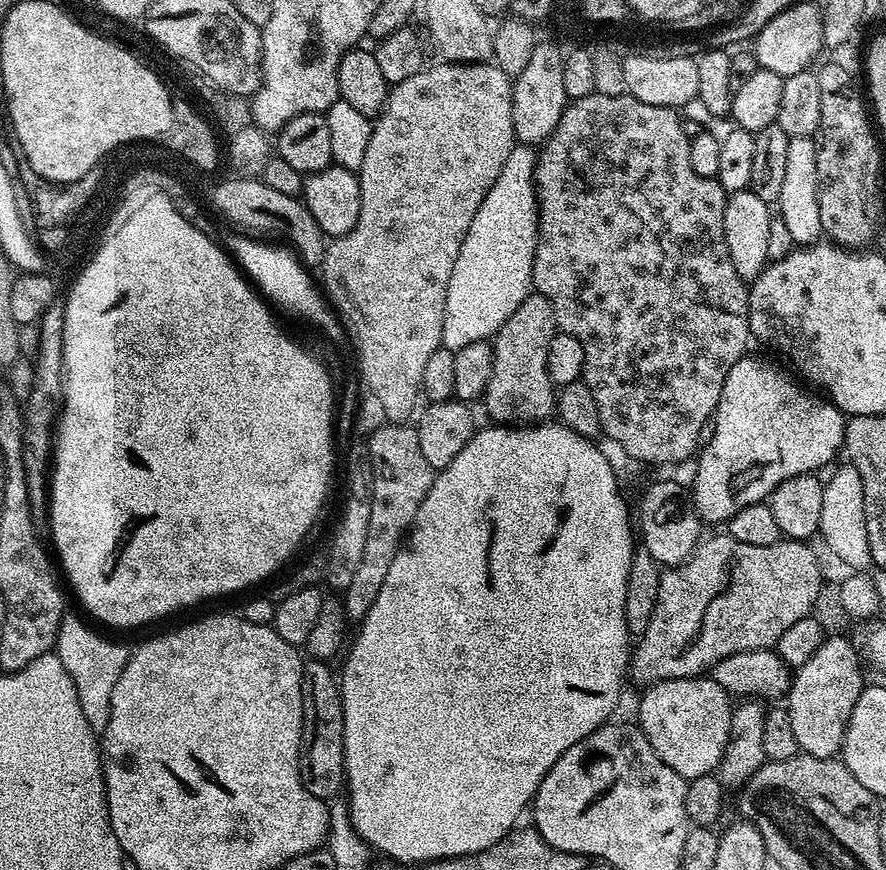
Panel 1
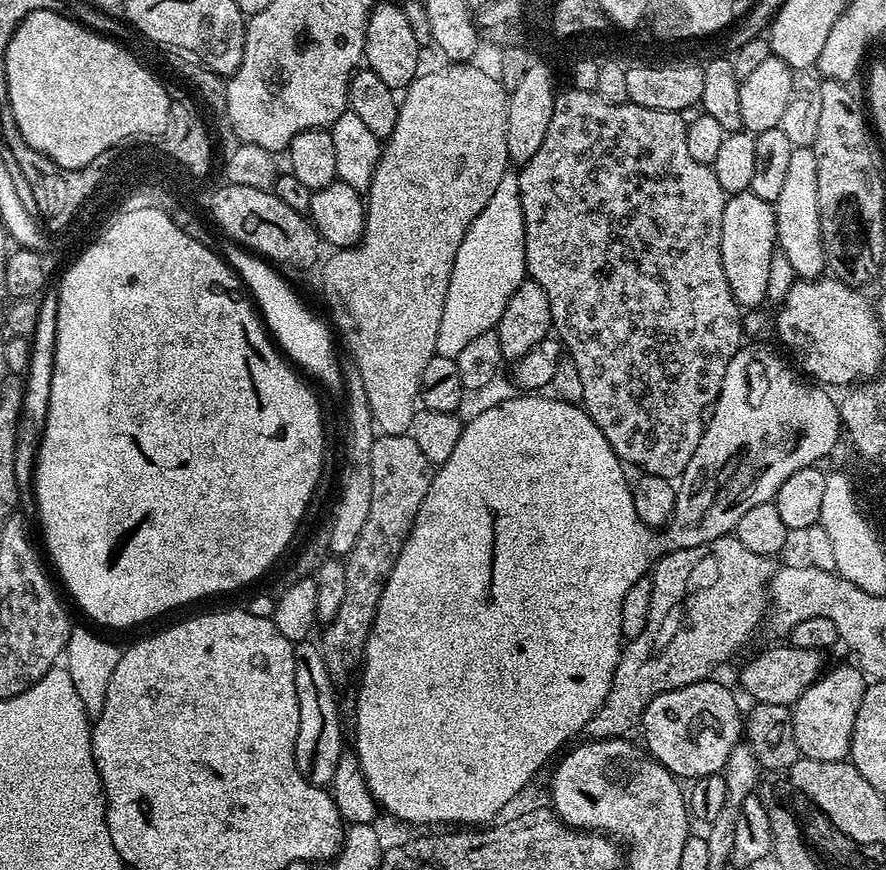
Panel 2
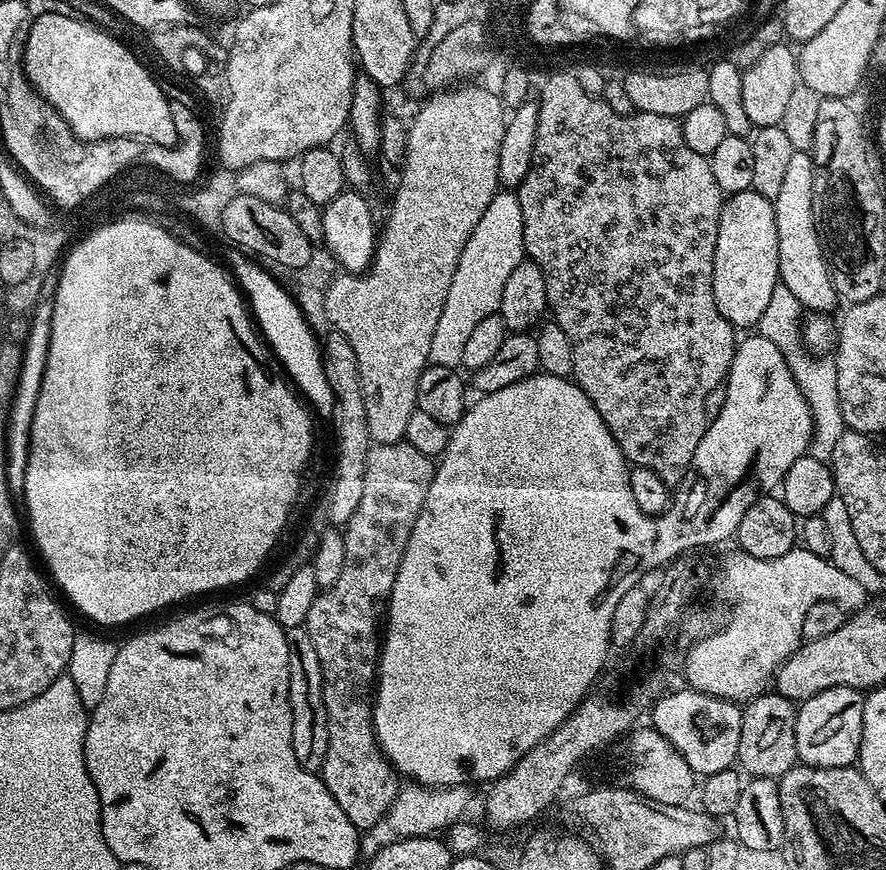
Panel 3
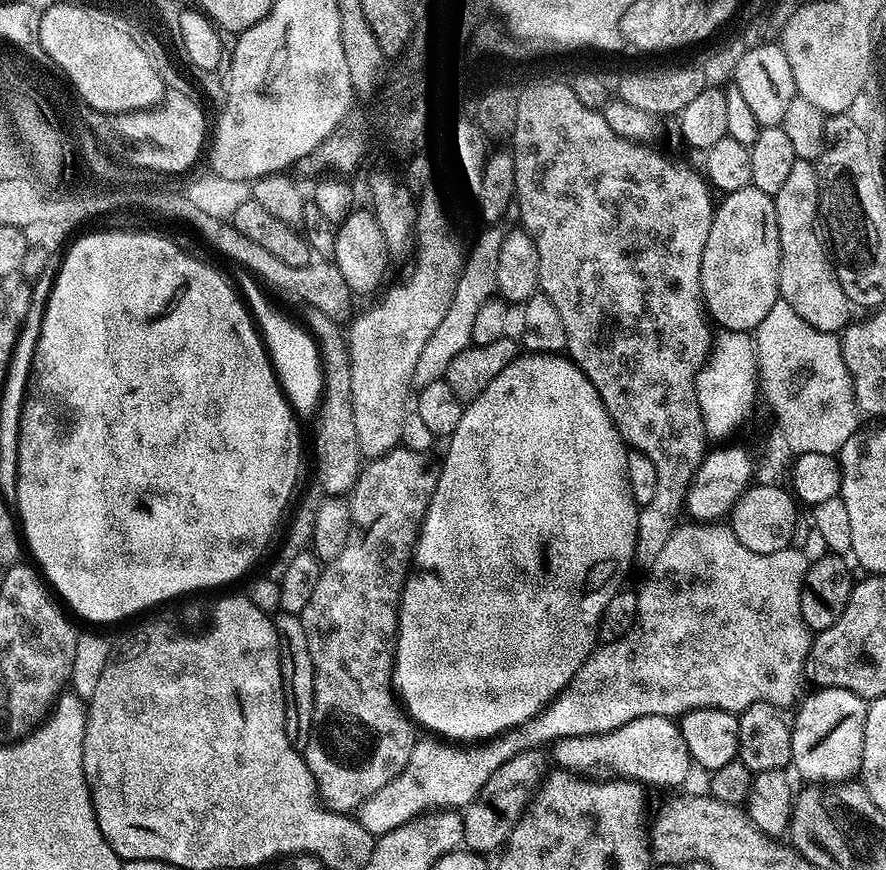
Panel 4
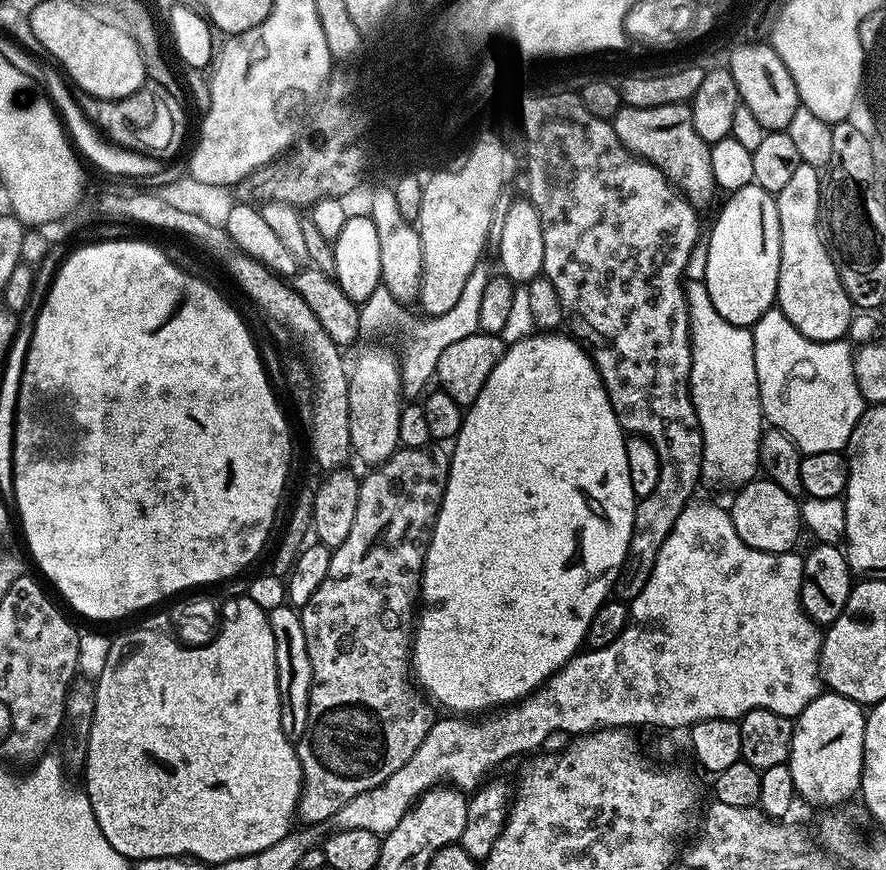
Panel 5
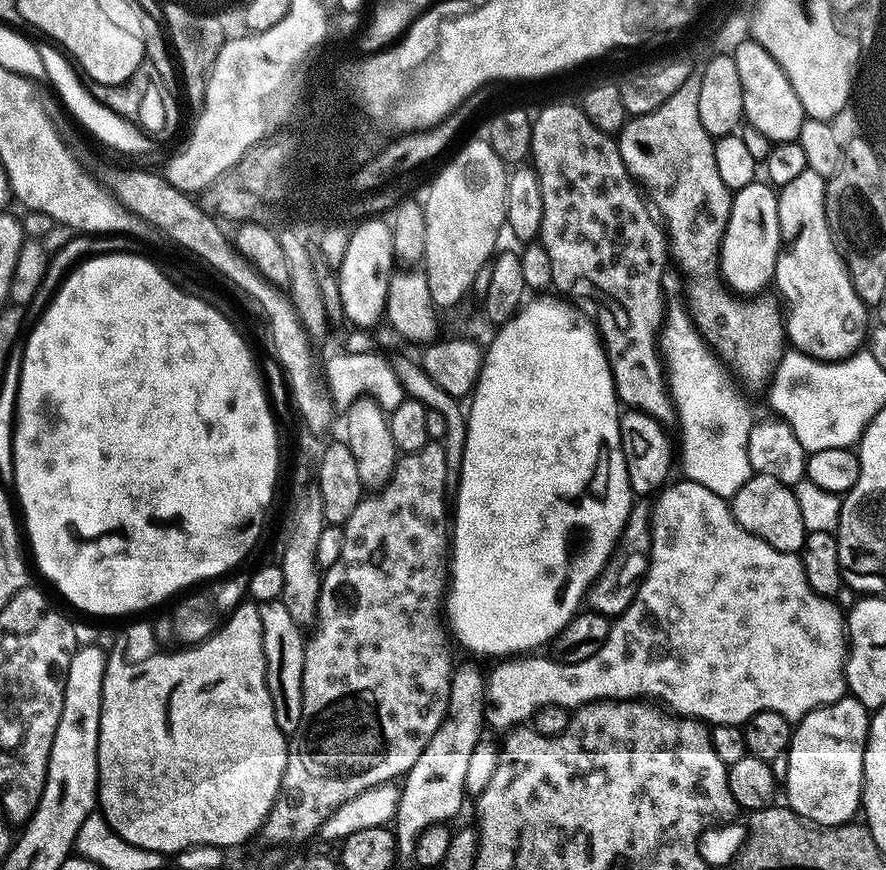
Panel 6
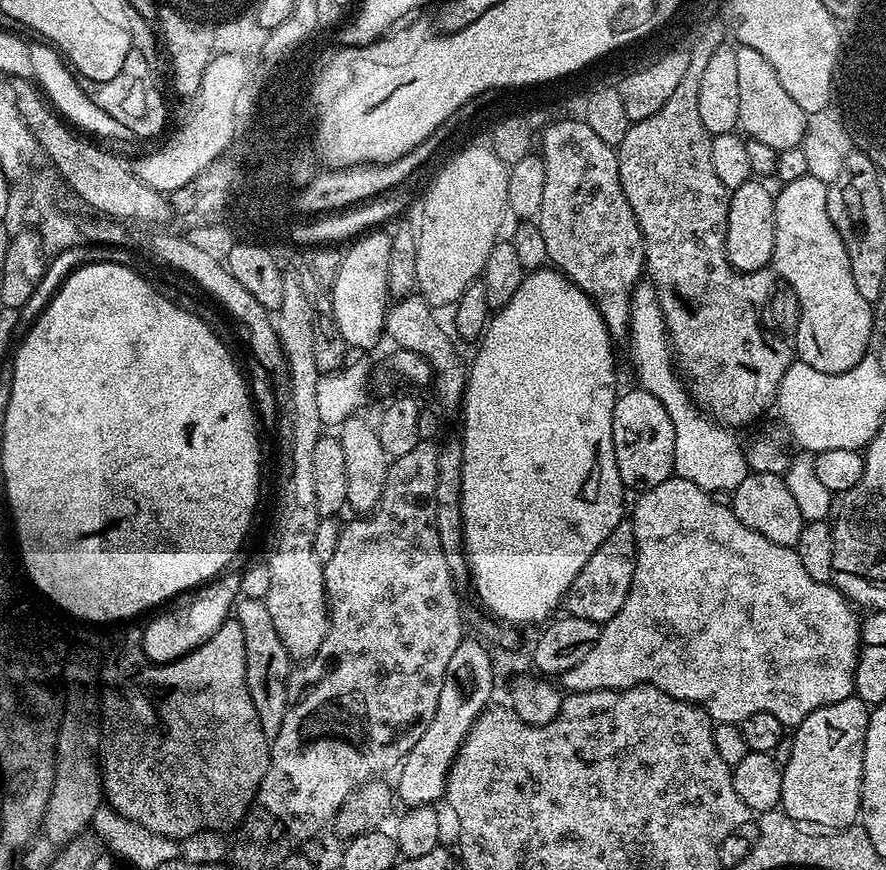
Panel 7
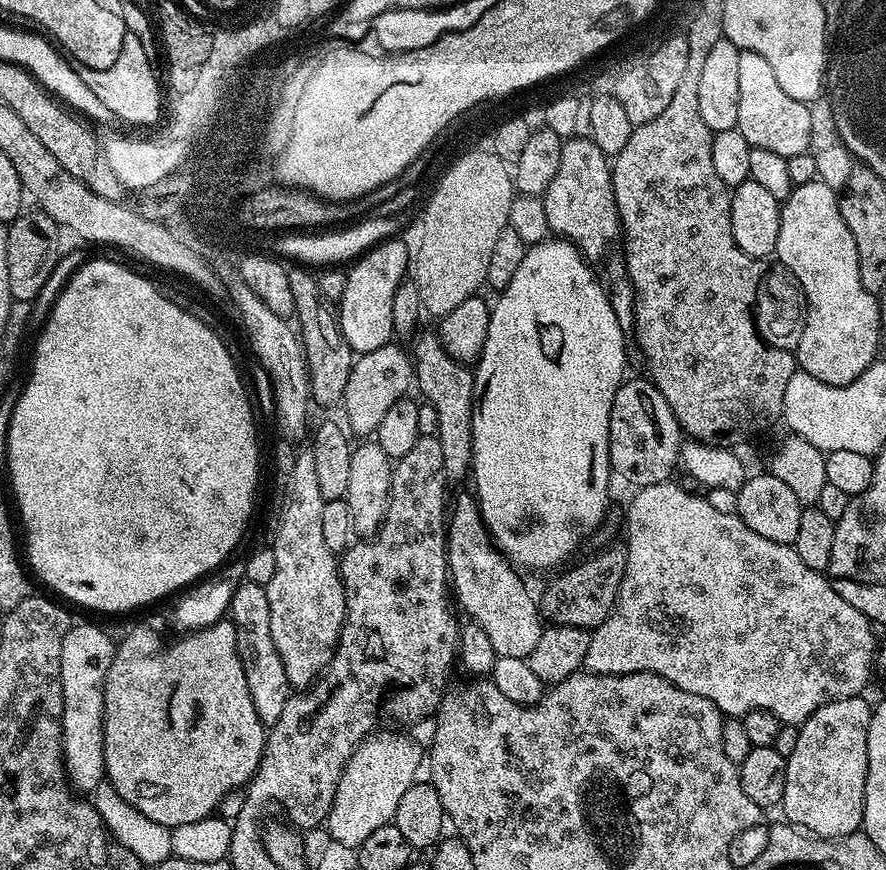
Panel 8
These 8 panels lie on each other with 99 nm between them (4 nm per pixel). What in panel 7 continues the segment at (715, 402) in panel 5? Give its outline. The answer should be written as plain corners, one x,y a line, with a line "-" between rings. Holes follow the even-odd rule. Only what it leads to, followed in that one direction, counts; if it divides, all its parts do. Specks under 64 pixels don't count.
642,282
632,289
629,297
629,331
630,338
630,354
632,362
636,368
637,383
639,387
647,390
648,393
654,394
663,406
666,408
667,414
670,416
671,422
674,424
675,430
675,446
674,460
675,466
673,471
675,475
682,477
686,481
694,482
704,491
712,494
720,494
716,492
731,492
735,489
742,478
747,476
748,467
745,457
745,451
739,442
737,436
731,429
727,429
724,425
717,424
716,421
710,419
705,413
696,407
695,401
687,392
687,387
674,371
672,365
671,343
668,338
667,328
665,326
665,316
662,314
661,306
656,298
656,289
648,282

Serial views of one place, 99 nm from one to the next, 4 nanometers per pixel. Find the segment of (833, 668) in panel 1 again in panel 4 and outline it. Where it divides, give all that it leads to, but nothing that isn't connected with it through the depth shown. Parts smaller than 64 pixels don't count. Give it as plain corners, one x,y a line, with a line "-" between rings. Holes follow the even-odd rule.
821,688
813,693
813,696
805,695
794,712
791,767
796,768
795,775
800,775
804,782
842,784
851,781
859,773
862,762
868,704
858,694
841,688

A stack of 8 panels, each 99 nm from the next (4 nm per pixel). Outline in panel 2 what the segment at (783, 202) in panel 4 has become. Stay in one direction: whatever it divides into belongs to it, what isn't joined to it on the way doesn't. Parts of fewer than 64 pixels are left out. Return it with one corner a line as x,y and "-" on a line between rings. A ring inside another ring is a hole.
793,148
792,153
790,154
790,167
788,167
786,178
782,185
782,190
778,194
778,198
776,199
774,207
776,210
776,238
778,241
778,248
779,251
790,260
790,265
796,272
797,277
806,280
815,280
817,278
823,277
826,272
826,261
824,259
822,238
820,237
820,219
818,218
818,162
816,161
816,156
814,153
812,153
811,148

